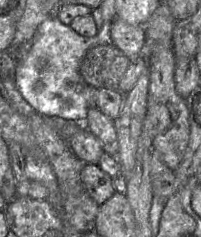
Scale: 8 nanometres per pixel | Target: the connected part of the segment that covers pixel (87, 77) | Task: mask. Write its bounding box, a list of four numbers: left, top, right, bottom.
[79,45,129,90]

